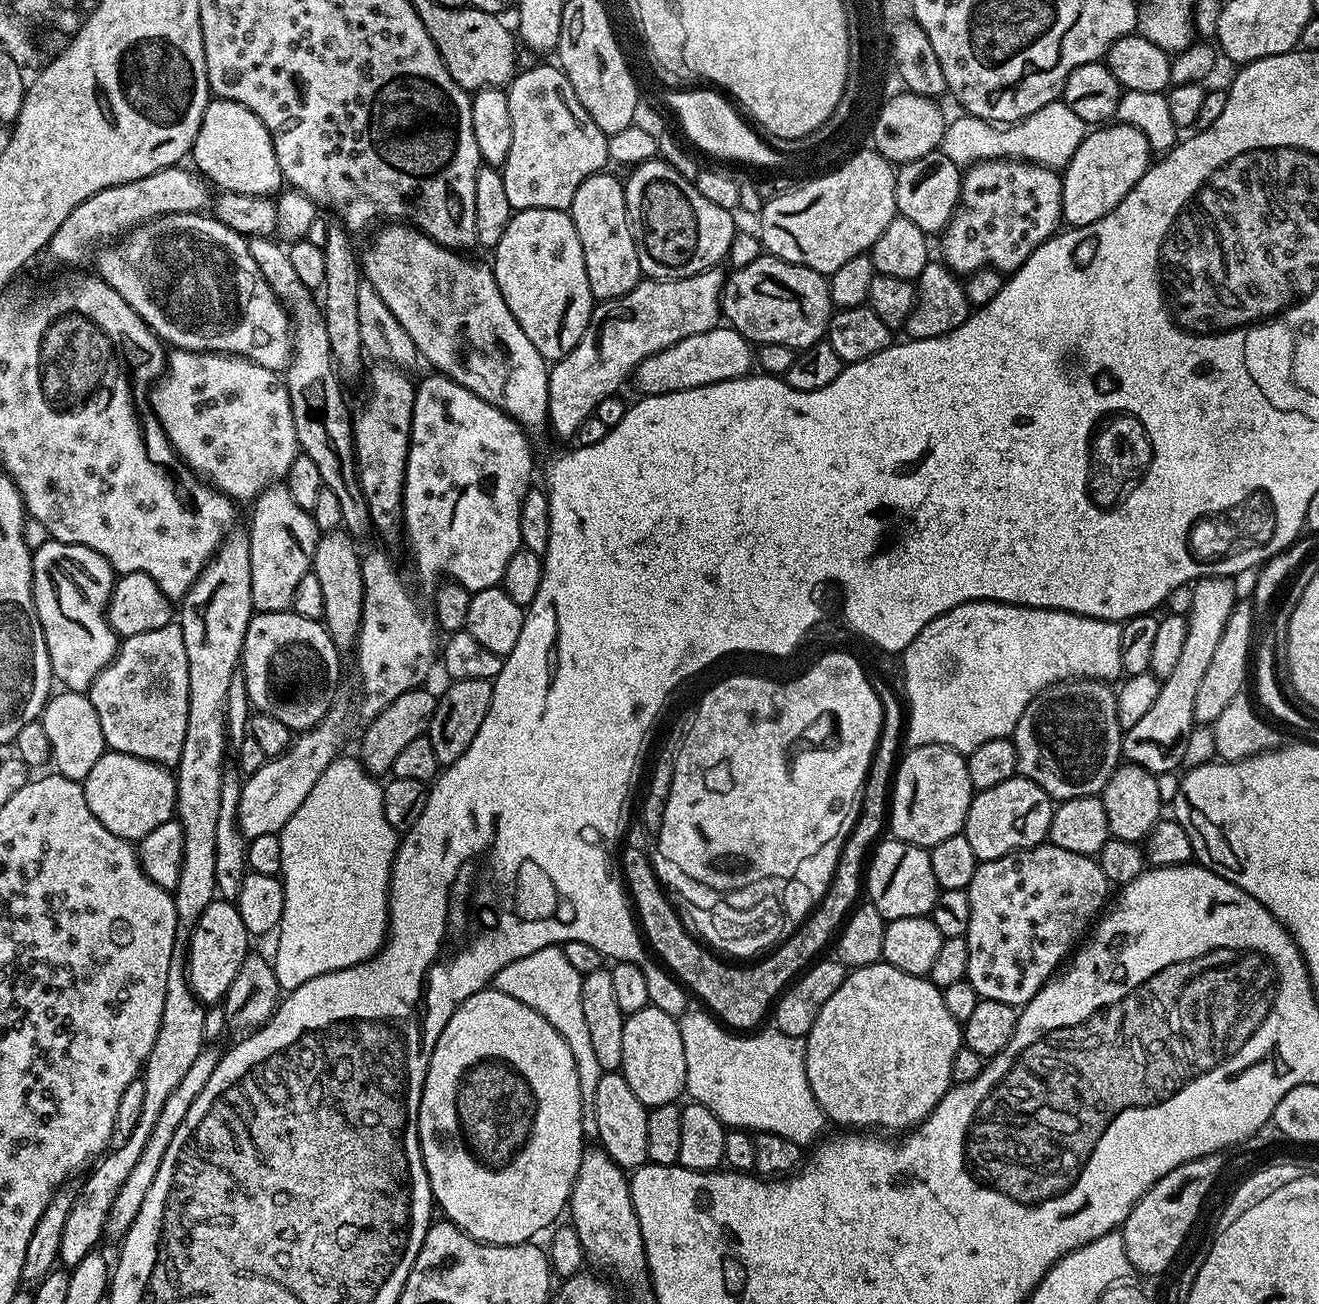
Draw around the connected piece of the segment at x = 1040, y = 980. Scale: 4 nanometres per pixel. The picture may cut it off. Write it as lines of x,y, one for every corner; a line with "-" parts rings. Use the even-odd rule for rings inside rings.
1050,842
1038,844
1035,848
1027,849
1013,855
1011,858
981,863
966,889
968,901
970,902
970,922
968,923
968,935
966,937
968,942
968,974
966,979
971,984
973,990
975,990
977,997
981,1001
993,1000
994,1002
1002,1002
1003,1004
1011,1004
1013,1006
1023,1006
1030,1003
1034,998
1034,994
1038,994
1038,990
1042,985
1047,984
1052,979
1057,969
1065,963
1069,953
1077,947
1078,941
1085,935
1084,927
1088,923
1090,923
1089,925
1093,923
1092,915
1103,906
1104,895
1107,894
1108,889
1110,889
1109,880
1104,876
1103,870
1095,859
1089,856
1075,856
1071,852
1056,848

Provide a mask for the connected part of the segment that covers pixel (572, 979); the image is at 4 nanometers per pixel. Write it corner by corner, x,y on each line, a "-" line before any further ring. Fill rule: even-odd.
549,946
538,950
532,956
515,960
512,965
518,968
518,974
522,974
522,972
530,974
522,982
520,990
524,990
532,996
530,998
534,1002
532,1010
540,1013
563,1036
565,1045
570,1049
572,1060
576,1064
576,1076
580,1080
581,1101
591,1102
596,1098
602,1070
598,1066
598,1058
594,1058
594,1046
590,1046
590,1030
586,1026
586,1018
582,1018
581,973
576,973
575,966
560,952
563,951
559,947
-
534,984
536,984
536,990
534,990
-
540,994
548,994
548,996
540,996

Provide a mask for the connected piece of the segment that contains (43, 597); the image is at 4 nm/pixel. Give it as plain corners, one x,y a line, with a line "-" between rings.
52,584
48,588
40,588
40,596
33,592
32,604
36,616
40,619
40,628
44,631
44,644
48,647
48,656
52,659
52,668
60,675
62,685
72,690
84,690
100,675
101,671
113,661
116,652
117,633
110,627
109,621
100,617
95,603
72,604
72,600
64,600
64,604
56,604
56,592
52,592

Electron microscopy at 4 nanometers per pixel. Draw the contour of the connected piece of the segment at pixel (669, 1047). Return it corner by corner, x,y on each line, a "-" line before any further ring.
651,1014
629,1015
624,1021
619,1071
645,1109
653,1110
679,1101
680,1092
682,1096
685,1091
686,1054
677,1021
670,1018
660,1024

